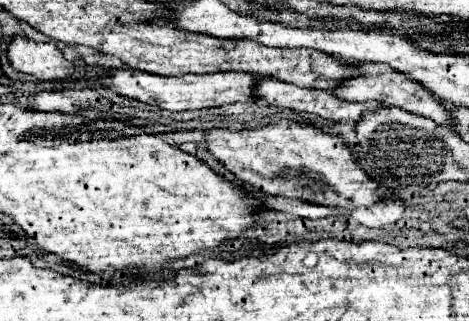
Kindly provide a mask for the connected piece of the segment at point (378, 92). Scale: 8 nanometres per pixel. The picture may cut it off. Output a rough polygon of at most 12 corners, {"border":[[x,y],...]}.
{"border":[[345,60],[357,78],[337,98],[395,106],[449,124],[421,84],[385,64]]}

